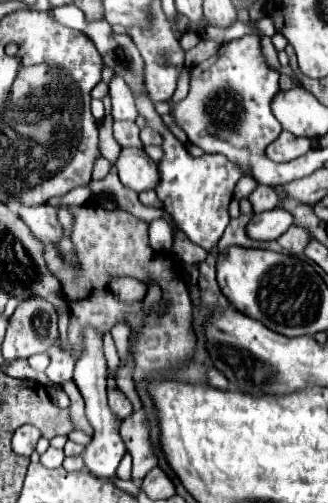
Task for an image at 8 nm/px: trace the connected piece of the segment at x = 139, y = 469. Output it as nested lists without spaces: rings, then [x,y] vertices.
[[[144,413],[128,417],[128,423],[122,423],[120,429],[122,439],[126,441],[126,447],[134,459],[132,465],[132,481],[142,481],[146,473],[156,467],[156,457],[152,455],[152,445],[150,445],[150,427],[146,423]]]

